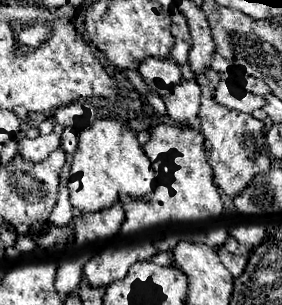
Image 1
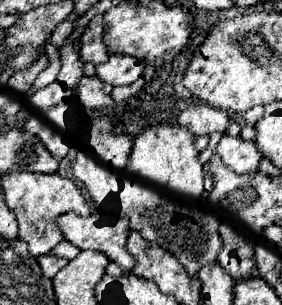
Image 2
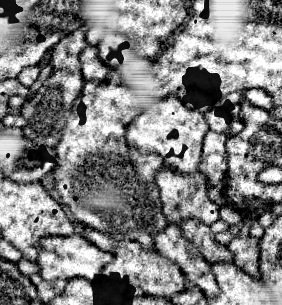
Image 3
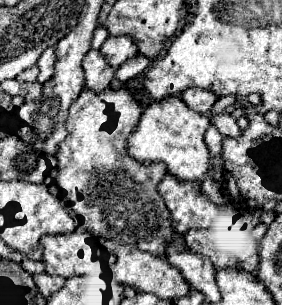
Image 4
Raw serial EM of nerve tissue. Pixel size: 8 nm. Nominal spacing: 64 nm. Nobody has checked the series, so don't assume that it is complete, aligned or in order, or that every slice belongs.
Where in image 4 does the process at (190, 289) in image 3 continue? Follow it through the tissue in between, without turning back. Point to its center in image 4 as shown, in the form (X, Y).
(193, 302)

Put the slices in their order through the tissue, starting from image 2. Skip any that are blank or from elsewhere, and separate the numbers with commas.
2, 1, 4, 3

